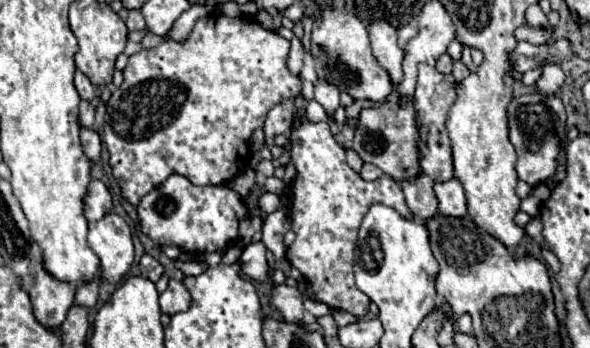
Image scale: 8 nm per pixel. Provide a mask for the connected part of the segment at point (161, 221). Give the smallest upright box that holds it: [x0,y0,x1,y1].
[137,175,247,253]

